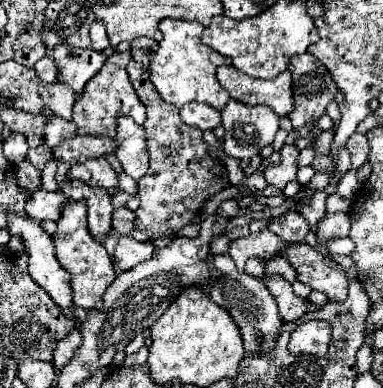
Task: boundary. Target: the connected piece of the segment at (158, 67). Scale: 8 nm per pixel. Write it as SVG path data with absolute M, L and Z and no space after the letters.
M164 18L158 28L164 34L164 38L158 44L158 52L156 52L154 60L150 60L150 80L156 86L158 94L166 102L170 102L178 108L188 102L206 102L206 104L214 106L216 110L223 110L226 102L230 100L230 96L218 84L216 68L220 64L230 64L230 58L218 54L216 50L212 50L200 42L200 34L204 28L198 22Z

